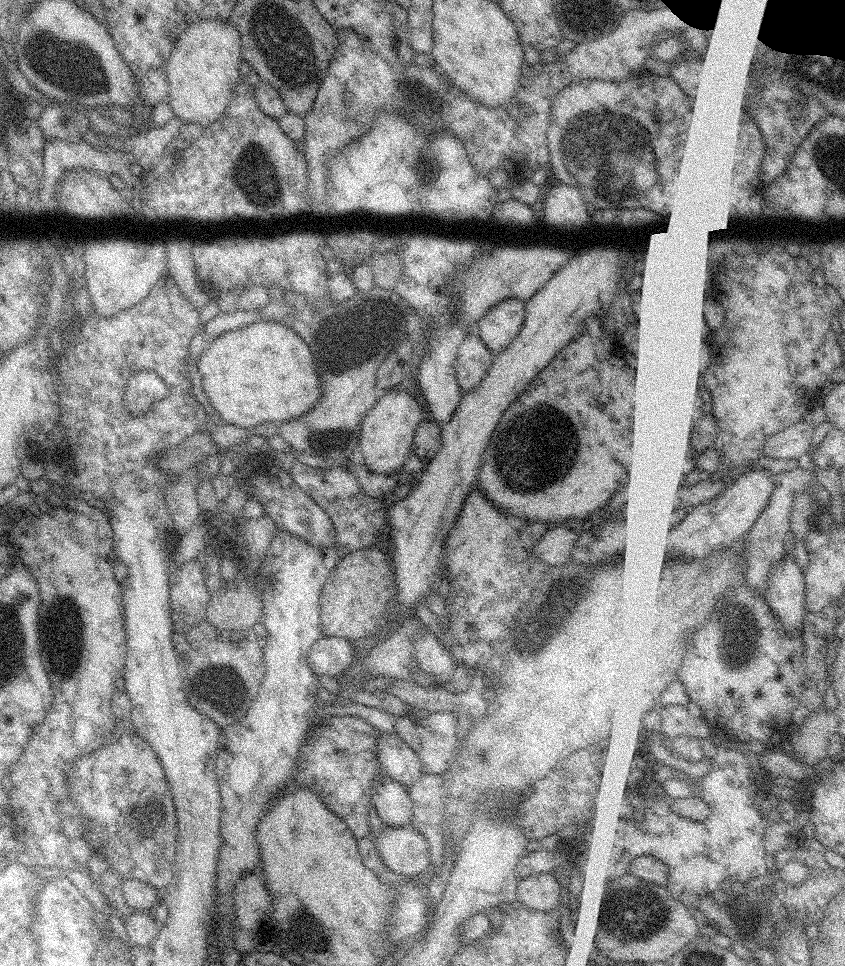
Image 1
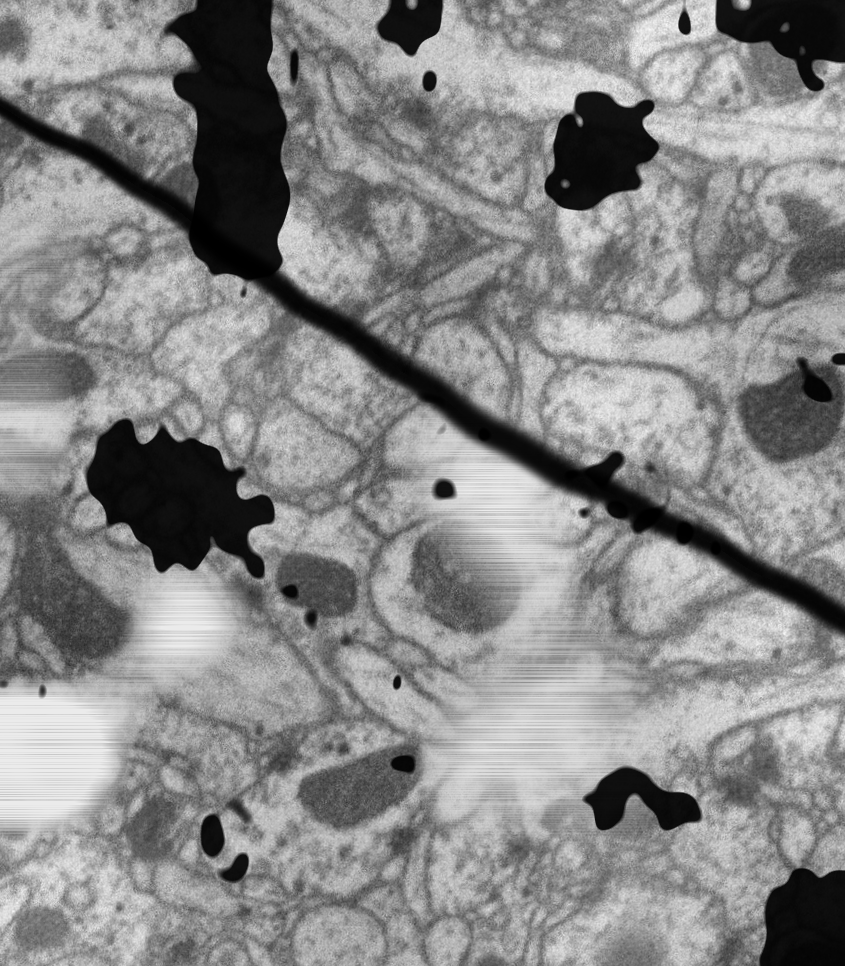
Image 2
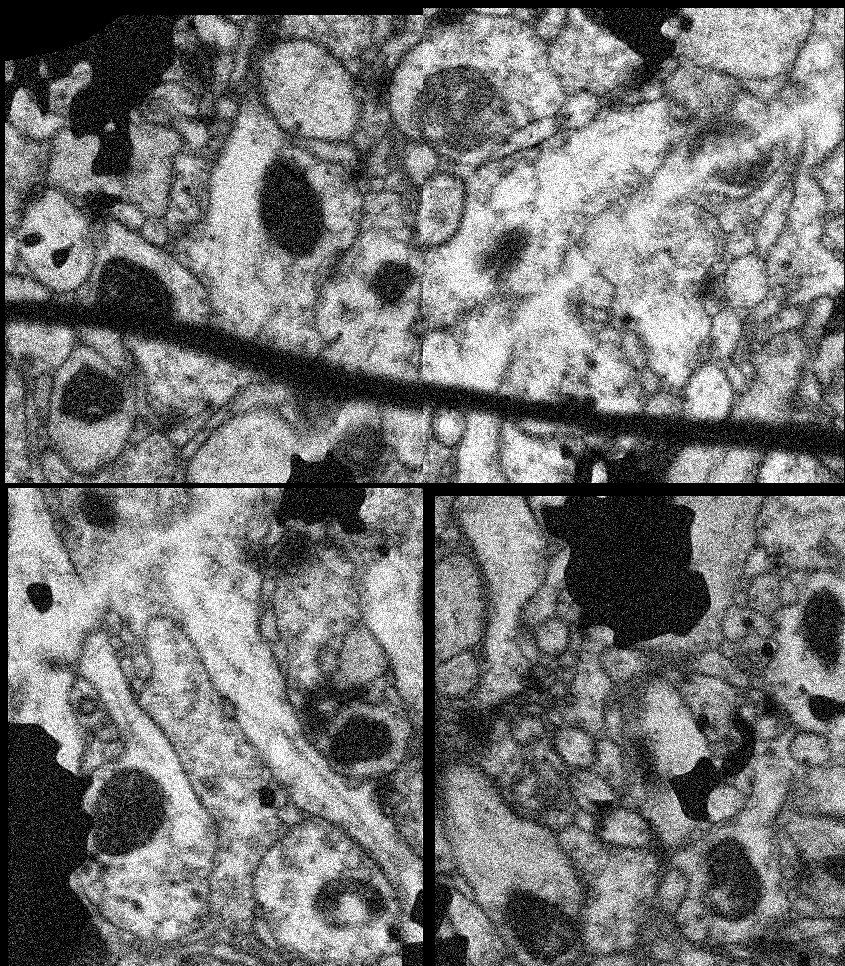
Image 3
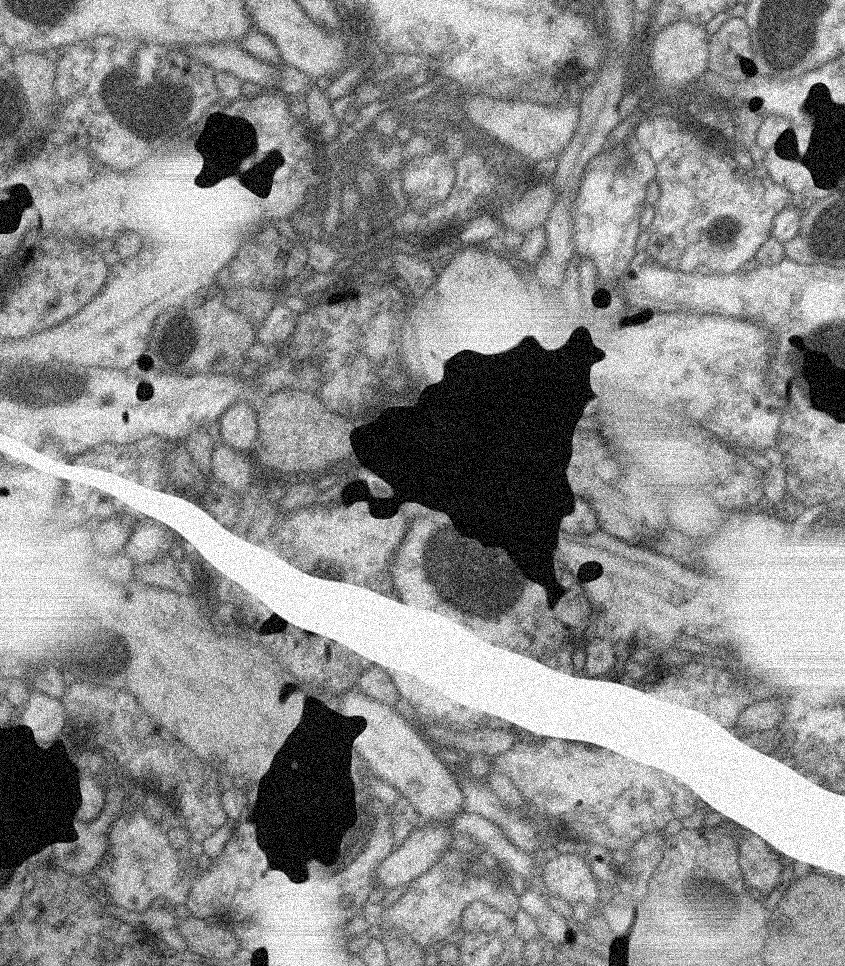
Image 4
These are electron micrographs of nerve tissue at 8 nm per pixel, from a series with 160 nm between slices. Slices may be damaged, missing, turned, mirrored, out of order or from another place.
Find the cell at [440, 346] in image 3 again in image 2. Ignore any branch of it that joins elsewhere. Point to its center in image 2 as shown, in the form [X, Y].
[564, 514]

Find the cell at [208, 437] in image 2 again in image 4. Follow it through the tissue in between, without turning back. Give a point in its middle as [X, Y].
[228, 468]

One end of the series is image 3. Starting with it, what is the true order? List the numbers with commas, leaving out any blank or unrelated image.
3, 1, 4, 2

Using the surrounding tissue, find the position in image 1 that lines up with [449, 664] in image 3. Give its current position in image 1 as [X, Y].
[325, 646]

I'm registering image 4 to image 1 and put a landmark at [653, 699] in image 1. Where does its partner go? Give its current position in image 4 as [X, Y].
[244, 775]

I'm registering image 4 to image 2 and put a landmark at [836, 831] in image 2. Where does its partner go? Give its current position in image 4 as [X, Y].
[806, 888]

